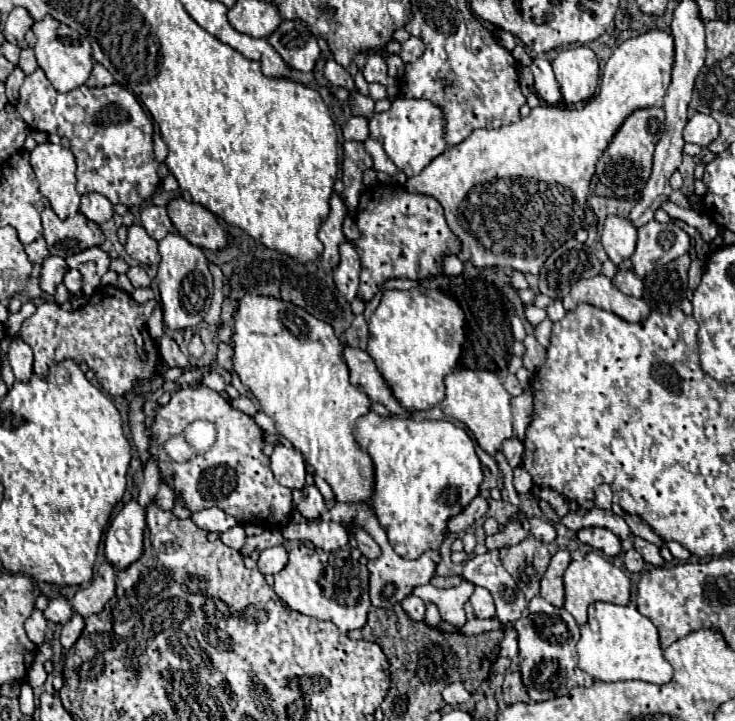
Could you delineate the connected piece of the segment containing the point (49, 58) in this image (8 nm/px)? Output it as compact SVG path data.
M45 17L33 25L33 33L37 37L35 43L35 57L39 67L45 71L45 77L51 81L51 85L59 93L67 93L79 85L83 85L93 69L93 57L91 57L91 45L81 39L77 31L73 31L67 25L61 25L53 17Z

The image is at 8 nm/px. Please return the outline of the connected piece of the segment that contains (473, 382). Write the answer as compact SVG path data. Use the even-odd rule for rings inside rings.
M457 369L445 377L445 389L445 399L441 403L445 417L465 423L475 435L479 447L489 455L501 451L503 441L513 437L513 419L511 395L505 391L498 374L479 369Z

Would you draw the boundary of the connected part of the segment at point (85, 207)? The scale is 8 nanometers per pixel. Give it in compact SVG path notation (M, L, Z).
M87 193L87 195L83 195L79 211L87 219L91 219L91 221L95 221L99 225L109 221L113 217L113 205L111 205L111 201L107 197L99 195L99 193Z

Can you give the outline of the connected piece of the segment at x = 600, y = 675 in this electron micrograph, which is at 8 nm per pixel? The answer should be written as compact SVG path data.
M597 601L589 607L589 619L581 627L581 637L577 641L579 669L601 681L647 681L655 685L665 685L673 677L671 665L665 661L659 647L659 635L655 625L643 617L633 603L621 607L613 603Z

